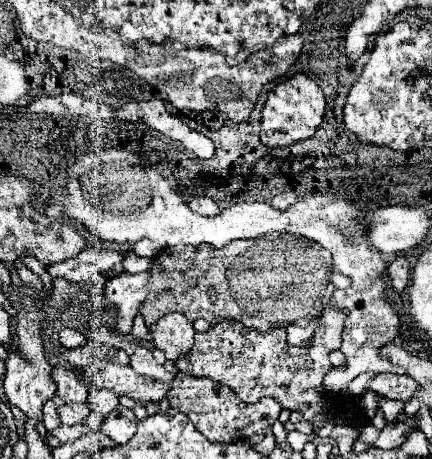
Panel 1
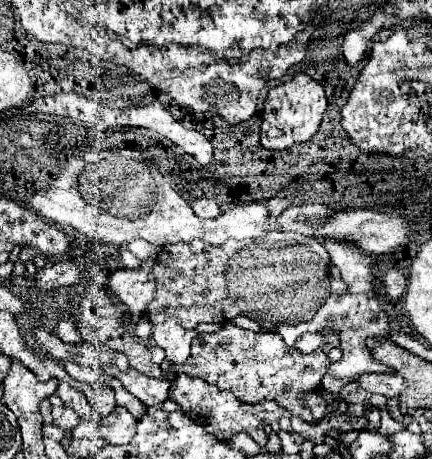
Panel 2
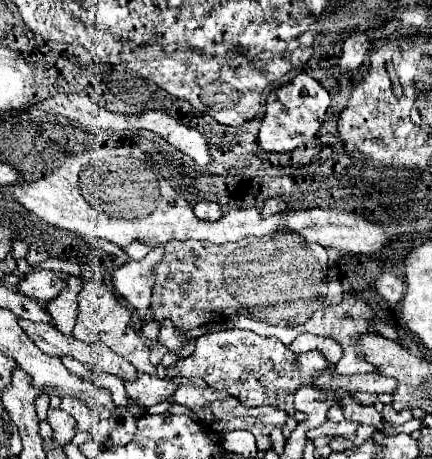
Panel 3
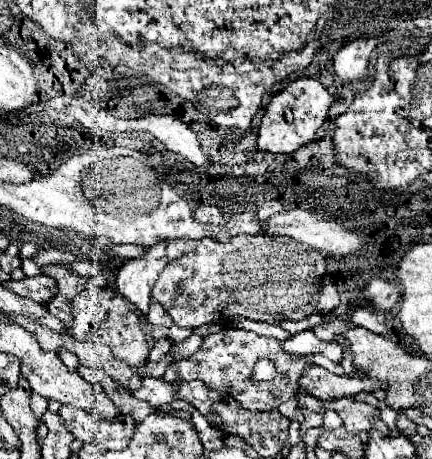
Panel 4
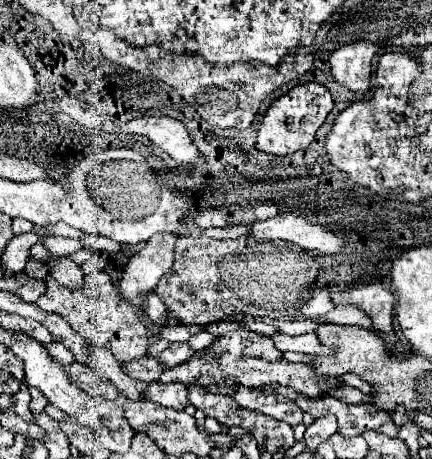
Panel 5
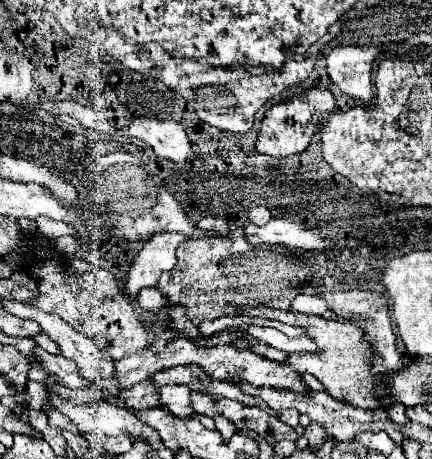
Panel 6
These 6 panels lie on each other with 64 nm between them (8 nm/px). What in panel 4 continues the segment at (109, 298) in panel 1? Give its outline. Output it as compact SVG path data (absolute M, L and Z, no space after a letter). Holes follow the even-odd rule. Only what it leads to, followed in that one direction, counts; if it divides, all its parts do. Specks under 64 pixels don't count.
M158 242L146 250L144 256L126 260L116 276L118 292L130 300L142 314L148 314L150 290L166 266L166 242Z

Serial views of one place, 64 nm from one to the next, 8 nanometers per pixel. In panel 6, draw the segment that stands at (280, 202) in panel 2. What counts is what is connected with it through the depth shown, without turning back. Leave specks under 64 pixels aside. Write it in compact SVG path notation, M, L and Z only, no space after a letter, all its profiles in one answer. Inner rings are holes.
M256 206L248 210L248 220L257 226L265 225L272 218L272 213L266 206Z

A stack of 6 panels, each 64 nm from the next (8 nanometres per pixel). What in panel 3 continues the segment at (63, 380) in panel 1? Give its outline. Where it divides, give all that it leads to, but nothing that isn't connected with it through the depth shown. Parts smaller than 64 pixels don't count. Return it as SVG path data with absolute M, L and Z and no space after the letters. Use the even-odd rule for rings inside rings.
M64 396L60 408L66 410L66 412L70 412L70 414L74 416L74 420L76 420L76 428L78 428L78 430L90 430L94 418L92 418L92 410L90 410L84 402L80 402L80 400L72 400L70 396Z

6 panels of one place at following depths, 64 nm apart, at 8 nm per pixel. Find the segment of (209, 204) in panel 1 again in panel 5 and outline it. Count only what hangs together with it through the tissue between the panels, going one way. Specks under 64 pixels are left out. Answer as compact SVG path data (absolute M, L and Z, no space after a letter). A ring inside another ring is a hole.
M208 208L208 210L200 210L196 216L196 224L202 228L210 228L210 226L228 226L226 224L226 216L216 210L216 208Z

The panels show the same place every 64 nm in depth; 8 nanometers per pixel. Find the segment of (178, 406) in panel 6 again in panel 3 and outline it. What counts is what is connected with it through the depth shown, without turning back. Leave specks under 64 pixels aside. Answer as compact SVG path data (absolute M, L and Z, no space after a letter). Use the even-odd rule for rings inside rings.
M140 374L136 380L124 380L124 384L128 396L146 408L172 400L174 390L178 388L178 380L164 380L148 374Z

